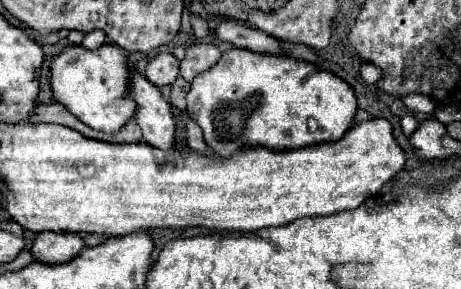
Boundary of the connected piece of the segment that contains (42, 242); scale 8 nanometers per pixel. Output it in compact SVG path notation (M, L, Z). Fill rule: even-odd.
M42 231L34 241L34 259L42 263L68 263L86 247L78 233Z

